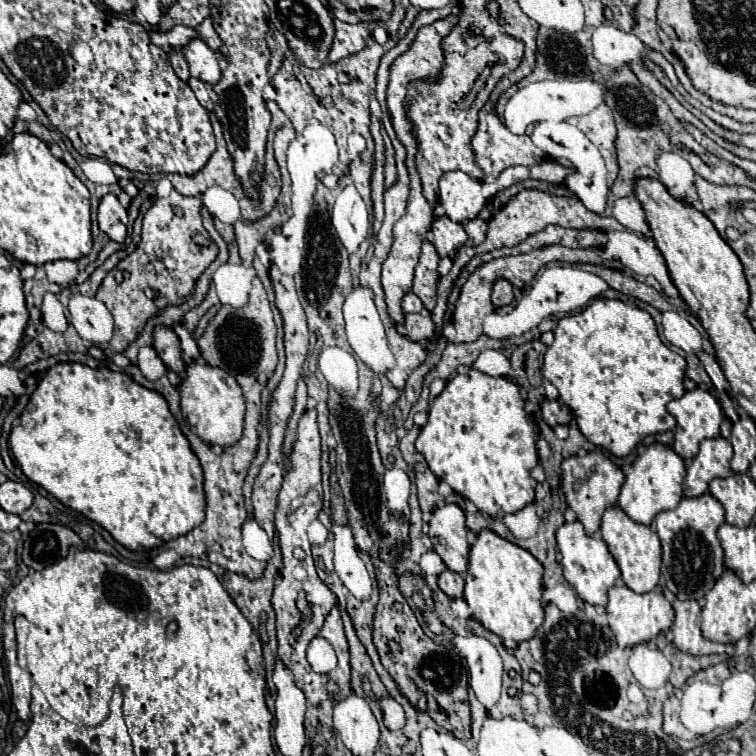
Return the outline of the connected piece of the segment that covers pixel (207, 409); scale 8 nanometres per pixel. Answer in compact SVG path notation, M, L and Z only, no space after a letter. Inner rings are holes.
M194 361L184 371L180 399L182 413L194 435L198 435L208 445L220 445L222 449L238 443L244 431L244 397L232 375L220 367L210 367L204 361Z

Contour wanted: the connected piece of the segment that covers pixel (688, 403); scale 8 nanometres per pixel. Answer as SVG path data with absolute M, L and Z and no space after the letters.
M704 389L686 391L680 399L668 403L668 411L678 421L674 429L672 449L682 459L692 459L698 451L700 441L716 439L720 435L724 411L716 397Z

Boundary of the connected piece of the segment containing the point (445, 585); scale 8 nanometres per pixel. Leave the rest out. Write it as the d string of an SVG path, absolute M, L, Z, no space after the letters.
M444 571L440 577L438 577L438 587L450 597L450 599L460 599L462 593L464 593L464 577L460 573L454 573L454 571Z

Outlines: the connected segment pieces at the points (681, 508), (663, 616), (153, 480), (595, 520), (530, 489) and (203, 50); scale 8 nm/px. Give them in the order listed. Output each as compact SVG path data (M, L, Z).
M704 493L696 499L682 499L672 511L662 511L654 519L654 529L662 543L662 575L666 587L680 599L700 601L724 571L724 553L716 537L718 527L724 523L724 507Z
M614 585L608 591L606 613L608 613L608 623L616 637L618 647L632 647L638 643L648 643L648 641L656 639L660 633L668 631L674 621L674 609L660 591L650 591L650 593L640 595L640 593L634 593L632 589L628 589L626 585L620 585L620 587Z
M58 363L48 369L32 393L20 425L12 429L8 447L22 473L54 495L66 507L104 527L130 551L154 549L204 521L204 477L188 439L180 431L166 399L140 387L130 375L110 369L90 369L80 363Z
M602 451L578 453L562 461L562 491L566 505L576 513L578 521L584 525L588 535L594 535L600 529L600 519L604 509L616 505L622 483L624 483L624 473Z
M472 367L468 373L458 373L448 381L444 391L432 401L428 423L416 439L416 451L424 455L430 471L440 481L446 481L454 493L470 499L478 511L488 513L490 517L504 517L534 503L536 481L530 471L540 461L536 437L538 433L524 411L524 399L520 397L518 385L506 377L490 377Z
M202 39L190 41L184 47L184 57L190 65L192 77L196 77L208 85L216 85L220 81L222 71L218 65L218 55Z

